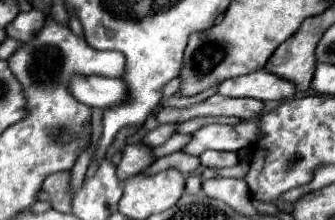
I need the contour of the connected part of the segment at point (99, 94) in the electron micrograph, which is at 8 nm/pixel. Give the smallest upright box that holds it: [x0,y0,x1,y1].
[68,74,126,110]

